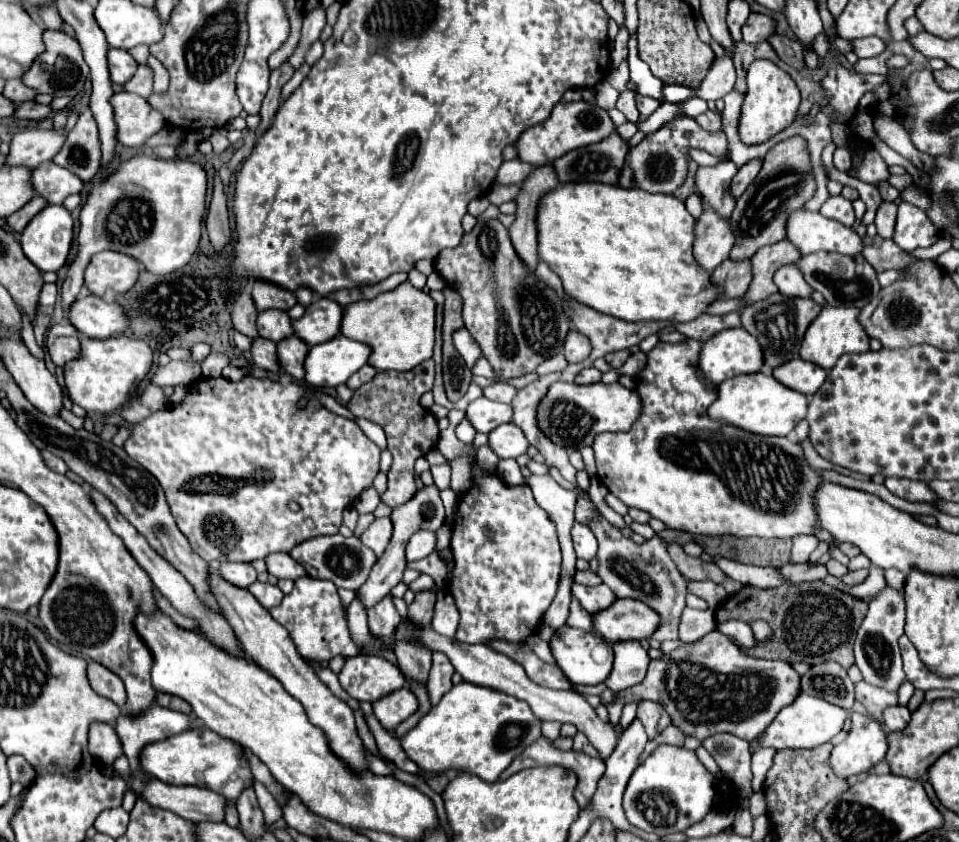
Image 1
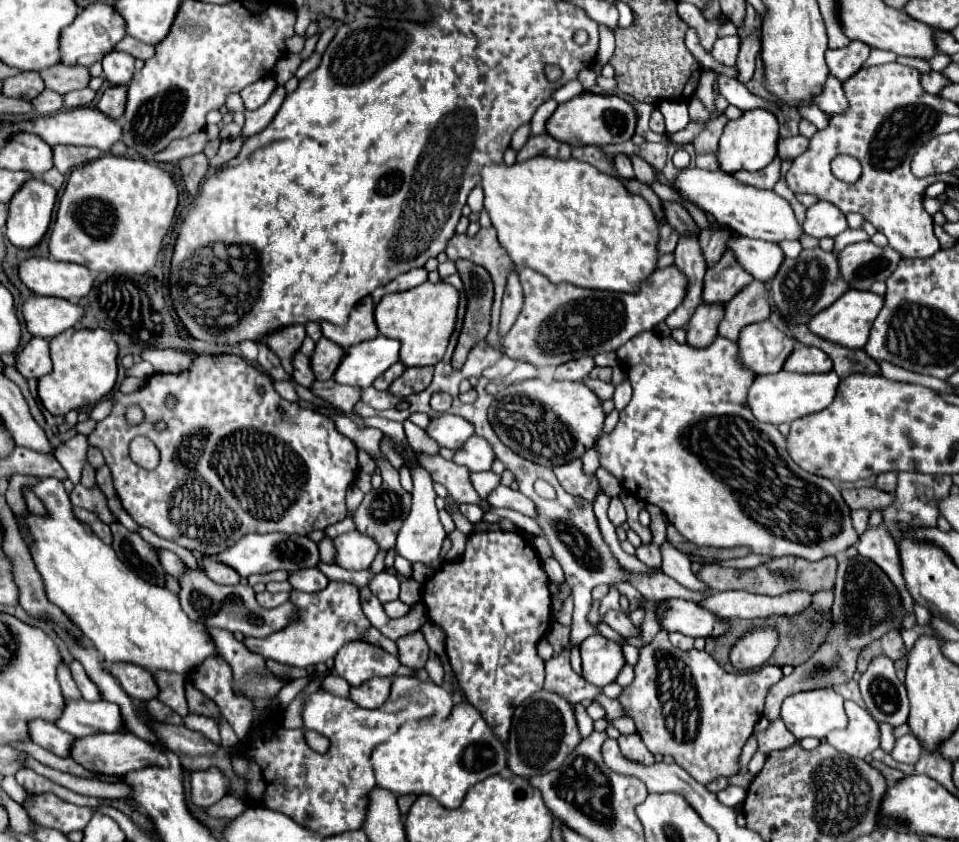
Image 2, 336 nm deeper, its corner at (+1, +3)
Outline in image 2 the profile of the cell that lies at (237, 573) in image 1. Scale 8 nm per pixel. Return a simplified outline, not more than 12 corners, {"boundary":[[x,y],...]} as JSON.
{"boundary":[[203,563],[207,577],[221,585],[241,579],[221,563]]}

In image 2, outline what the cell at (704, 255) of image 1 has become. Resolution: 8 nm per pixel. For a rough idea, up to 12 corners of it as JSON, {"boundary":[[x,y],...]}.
{"boundary":[[673,265],[637,293],[517,271],[503,353],[535,367],[617,351],[685,297]]}

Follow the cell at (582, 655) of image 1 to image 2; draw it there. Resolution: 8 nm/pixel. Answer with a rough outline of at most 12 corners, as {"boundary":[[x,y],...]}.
{"boundary":[[595,633],[581,643],[583,679],[605,687],[625,665],[617,641]]}

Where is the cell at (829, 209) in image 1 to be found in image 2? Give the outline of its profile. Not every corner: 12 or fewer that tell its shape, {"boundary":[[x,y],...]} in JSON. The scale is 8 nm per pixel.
{"boundary":[[831,203],[807,209],[803,231],[809,237],[837,237],[847,219]]}

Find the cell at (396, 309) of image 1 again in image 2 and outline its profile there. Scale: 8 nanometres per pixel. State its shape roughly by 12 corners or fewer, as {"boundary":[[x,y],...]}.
{"boundary":[[423,283],[375,307],[405,367],[437,365],[459,291]]}

